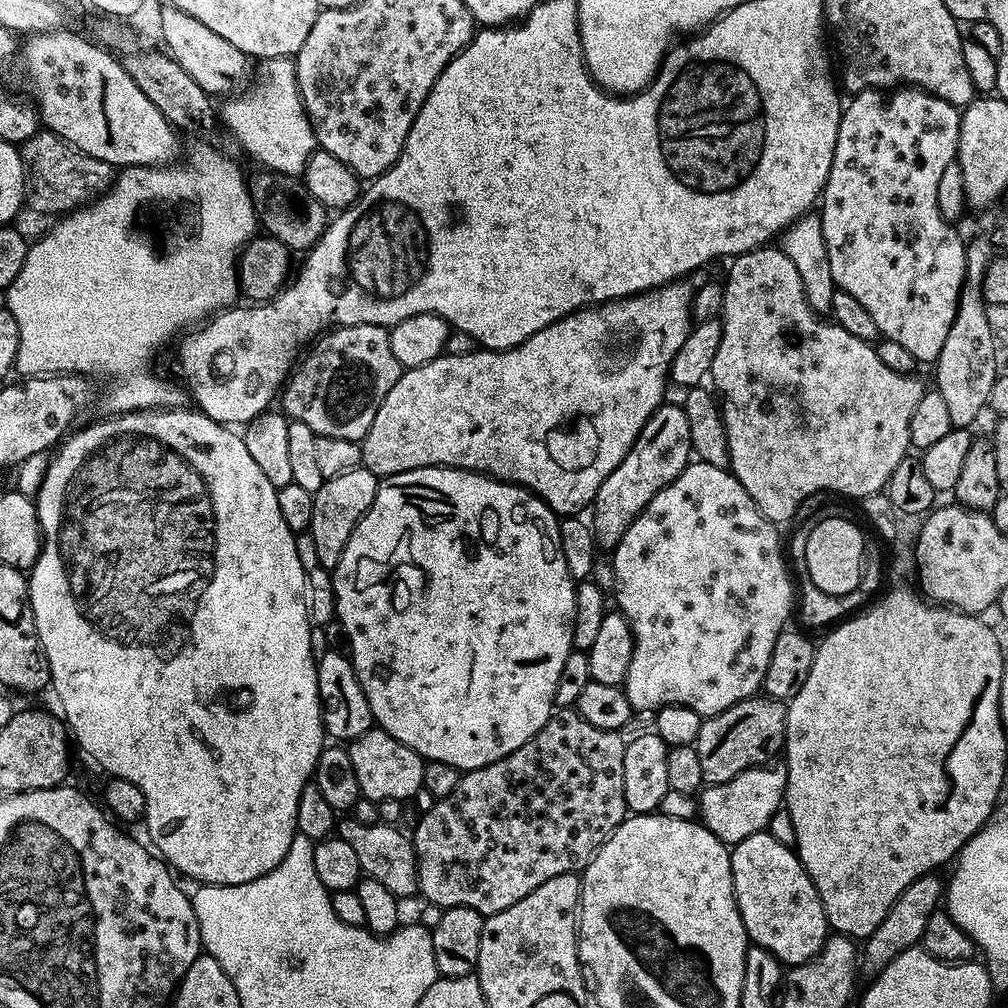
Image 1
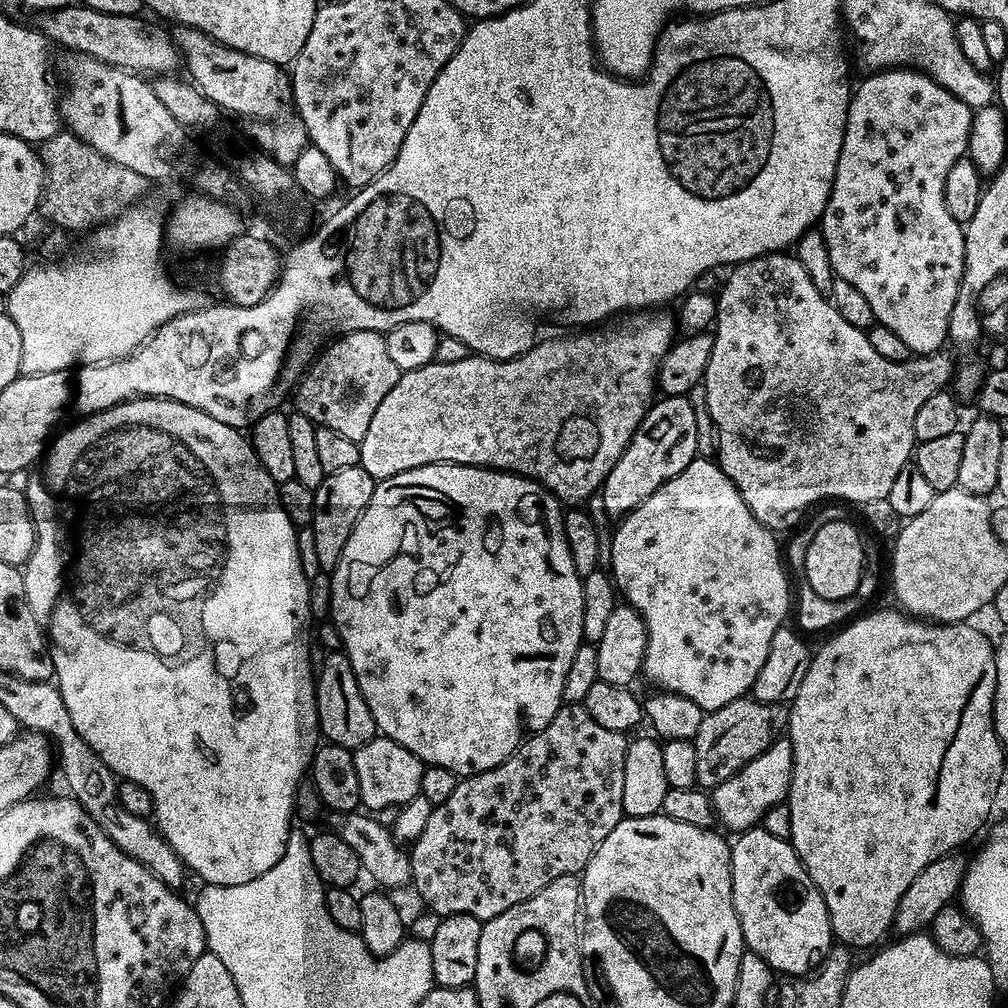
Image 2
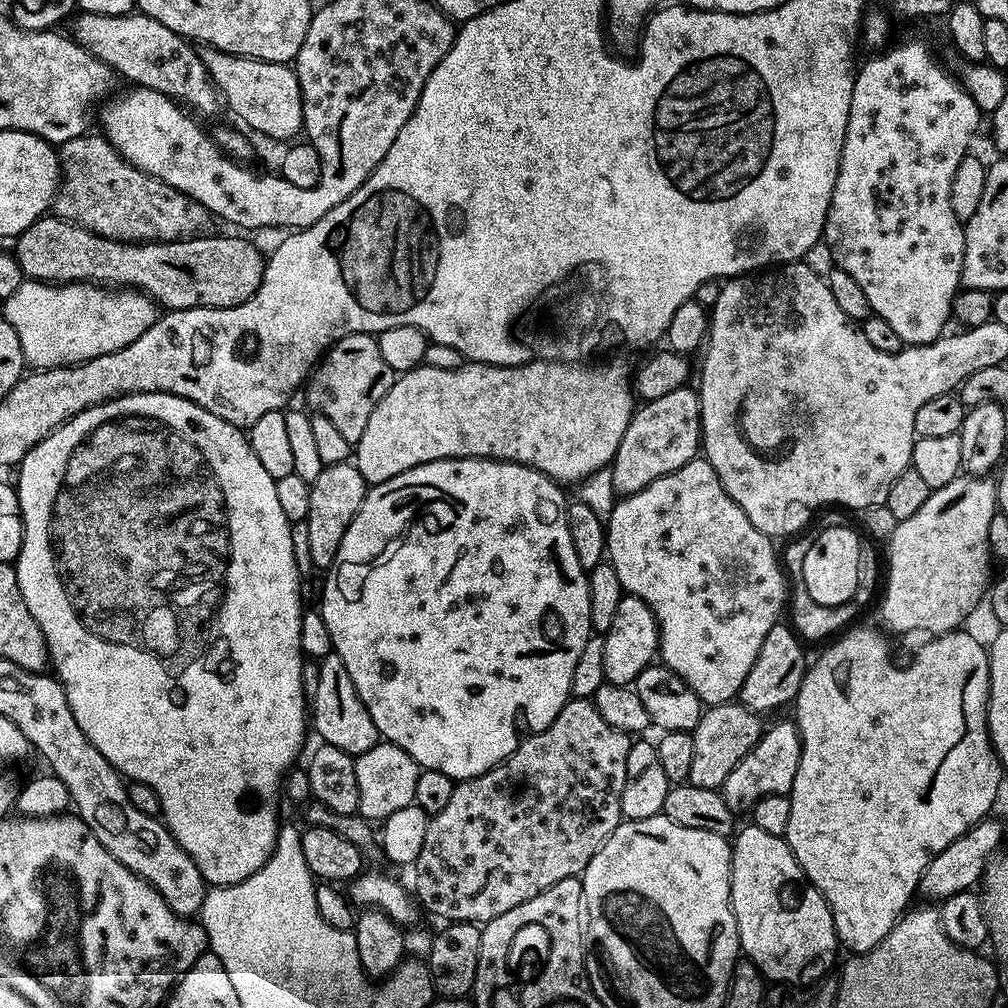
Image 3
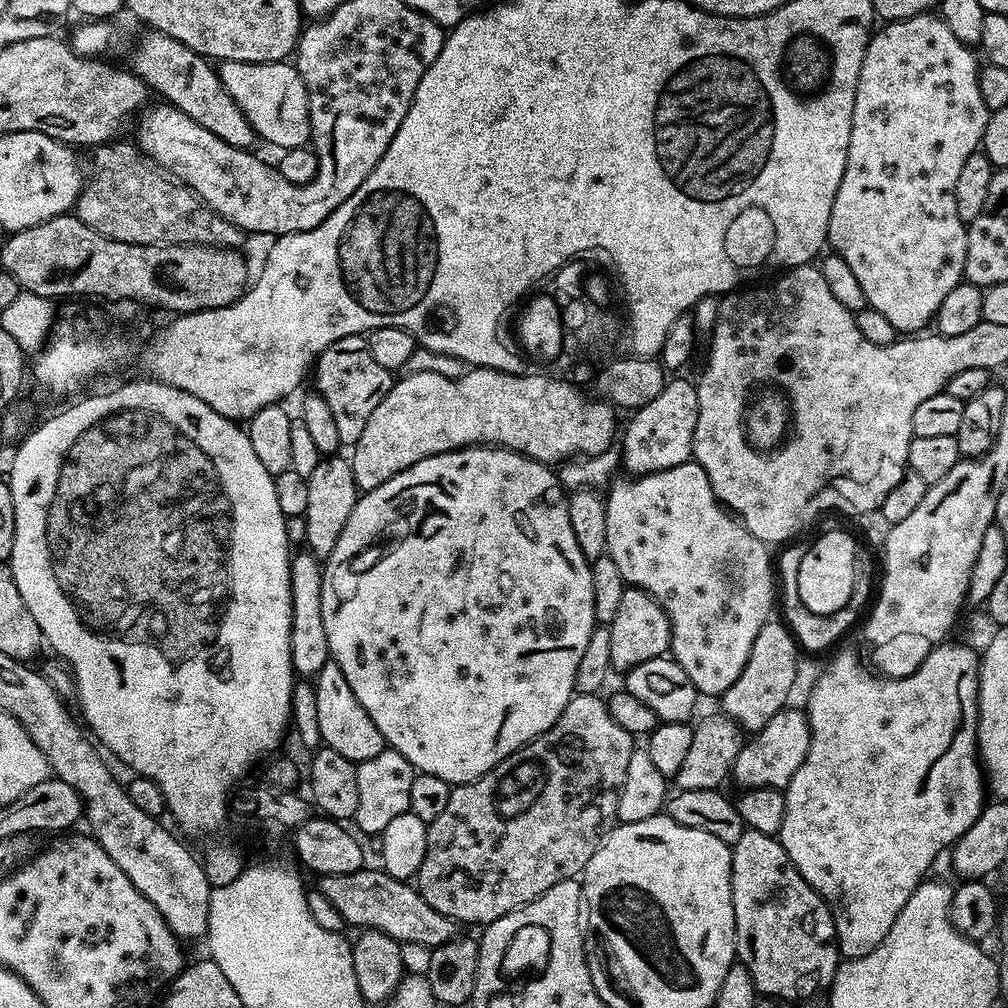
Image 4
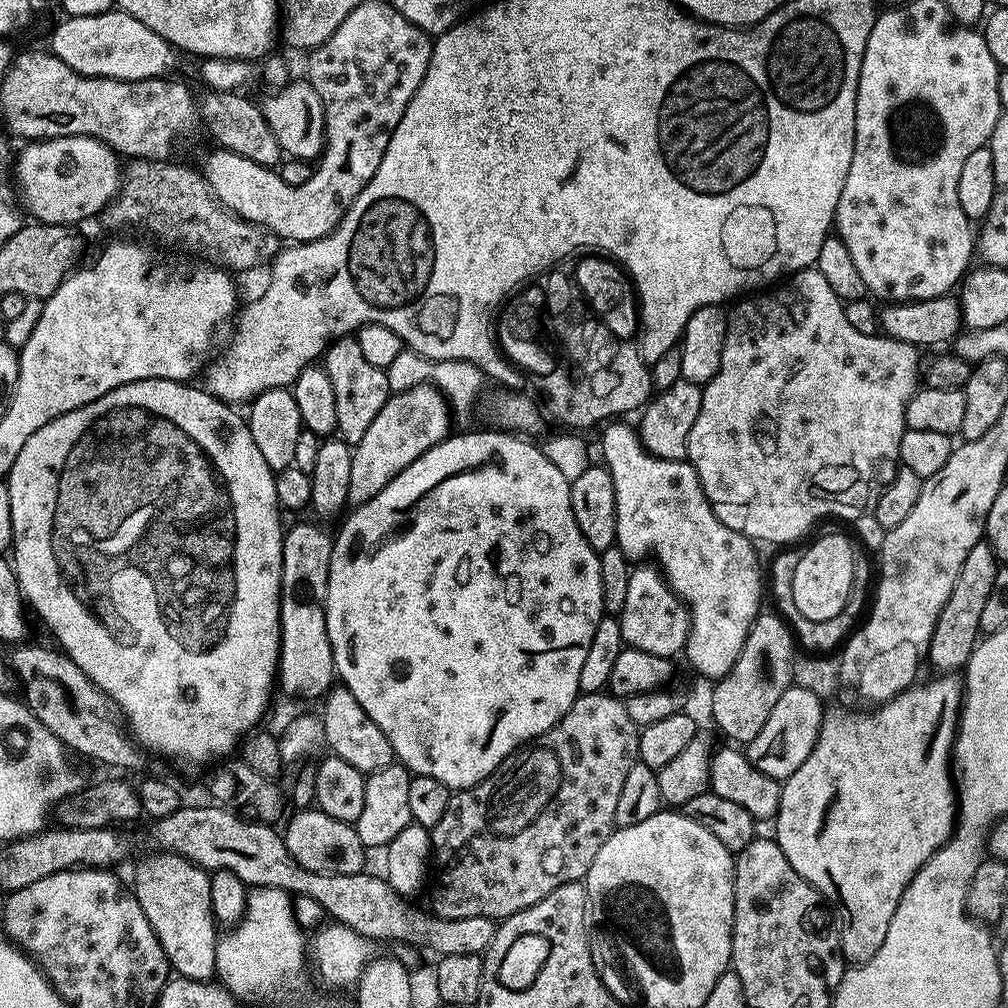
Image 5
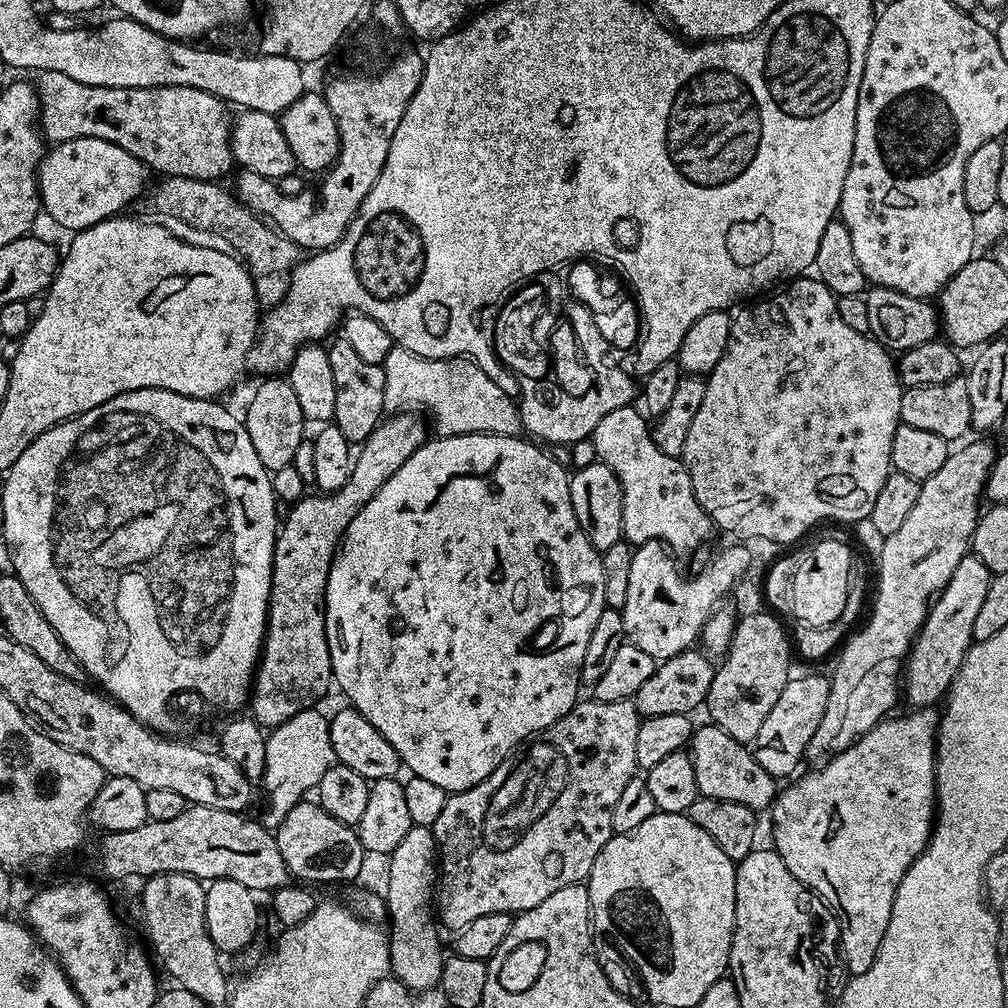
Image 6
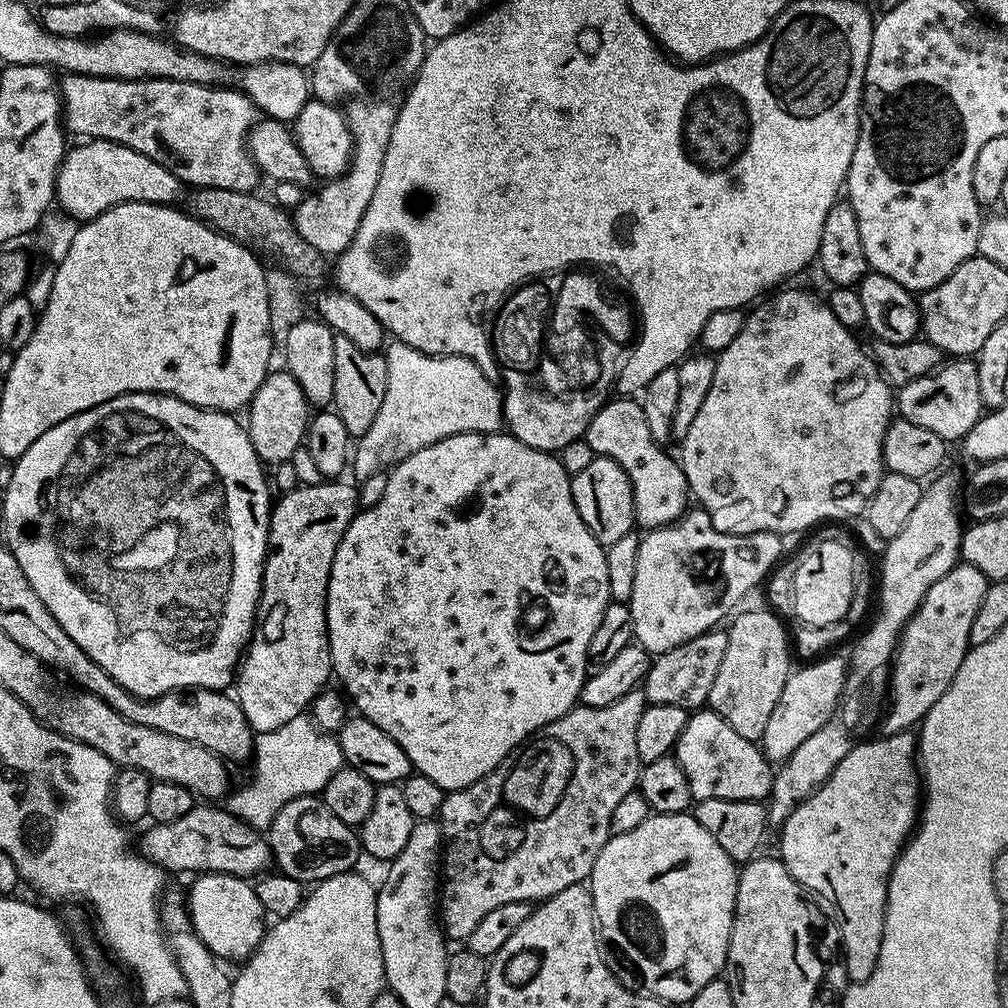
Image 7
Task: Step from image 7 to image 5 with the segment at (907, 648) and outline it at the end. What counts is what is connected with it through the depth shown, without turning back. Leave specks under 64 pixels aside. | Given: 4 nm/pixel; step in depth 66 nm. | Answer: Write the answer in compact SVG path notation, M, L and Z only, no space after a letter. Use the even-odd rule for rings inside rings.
M986 542L978 543L970 554L966 554L966 562L962 562L962 570L958 582L954 582L954 590L942 610L936 623L931 640L926 645L926 656L941 673L953 672L967 665L972 652L981 639L980 623L982 609L990 590L994 587L994 574L998 561L994 550Z

